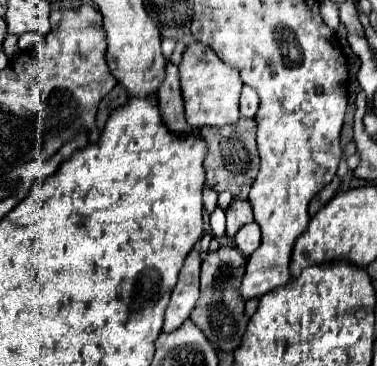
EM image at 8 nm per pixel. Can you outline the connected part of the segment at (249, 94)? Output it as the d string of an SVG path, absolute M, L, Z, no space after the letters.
M244 85L242 97L240 97L240 115L242 117L256 117L258 105L260 105L260 99L258 99L256 91L252 87Z

